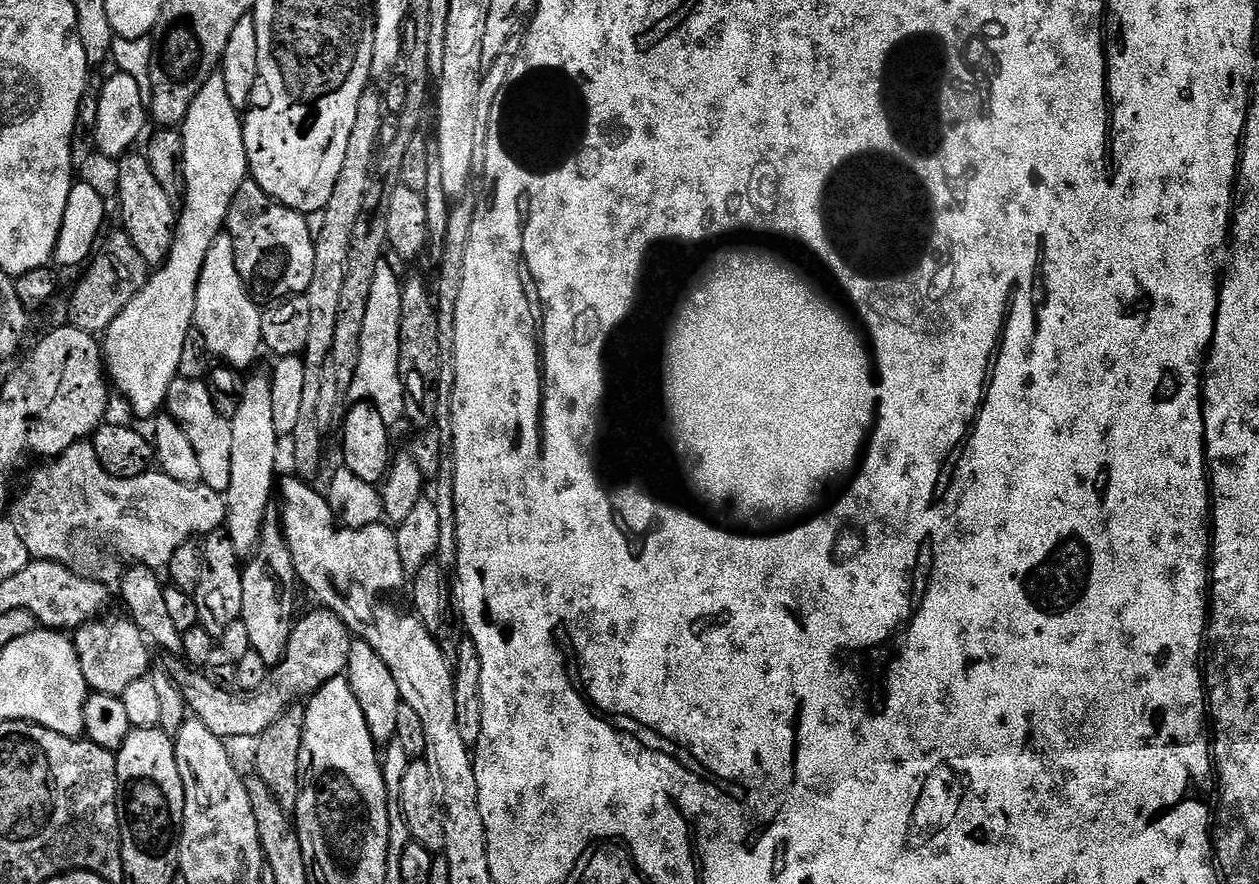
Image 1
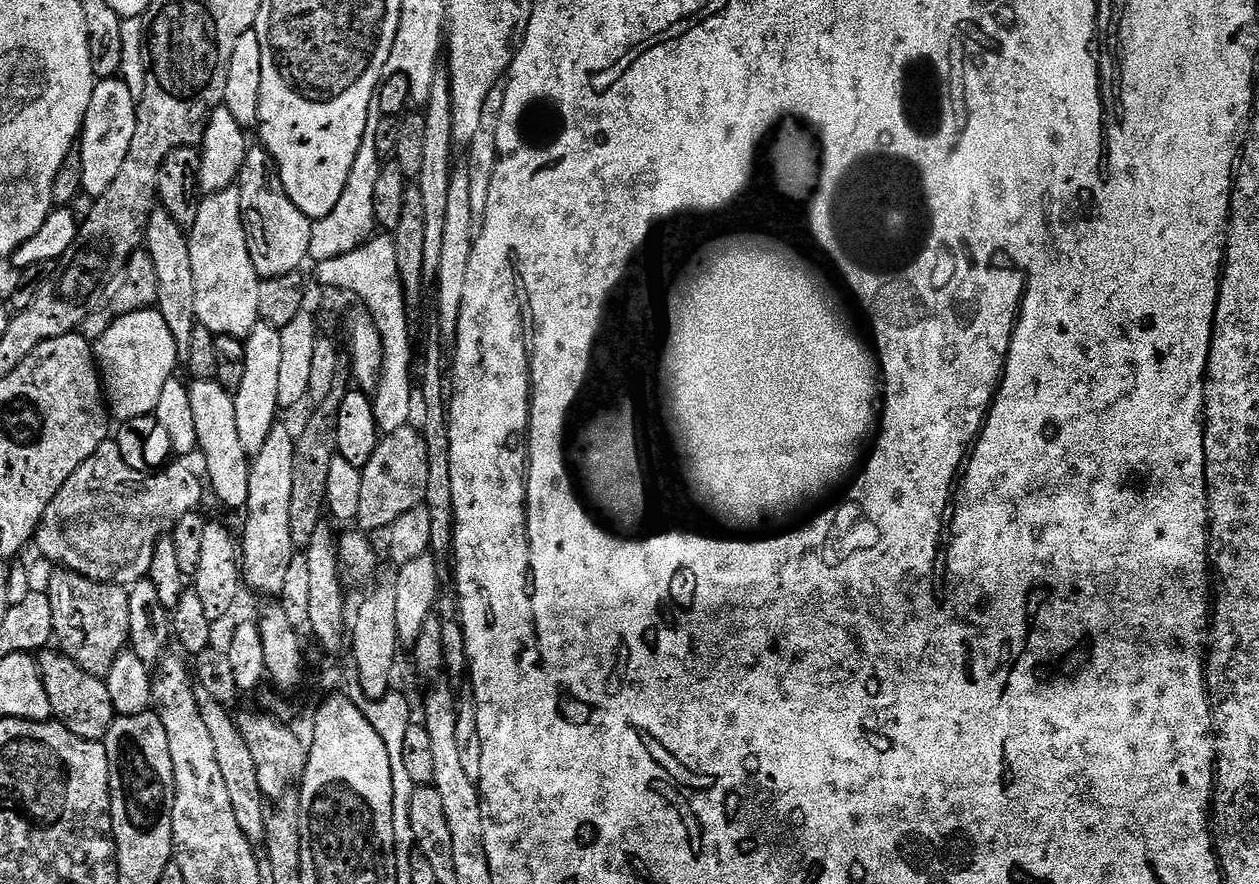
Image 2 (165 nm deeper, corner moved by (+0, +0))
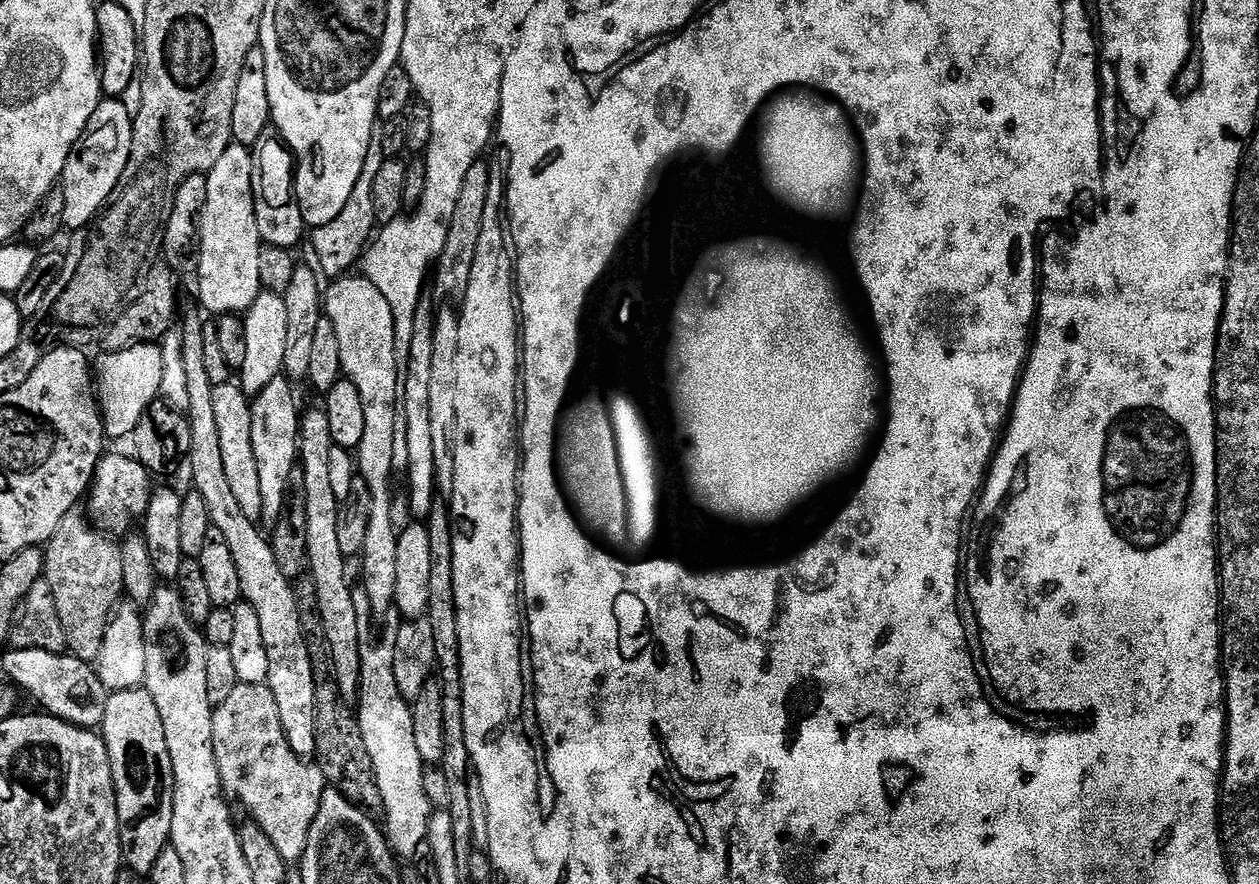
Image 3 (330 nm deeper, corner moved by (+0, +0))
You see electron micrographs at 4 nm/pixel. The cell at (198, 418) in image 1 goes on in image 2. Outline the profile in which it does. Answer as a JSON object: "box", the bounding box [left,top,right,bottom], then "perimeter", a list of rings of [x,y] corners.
{"box":[188,380,250,510],"perimeter":[[[192,380],[188,384],[190,407],[194,413],[194,427],[198,429],[196,447],[199,455],[204,455],[204,468],[208,471],[206,484],[228,508],[243,510],[248,507],[250,498],[250,454],[238,438],[238,414],[236,397],[214,380]]]}

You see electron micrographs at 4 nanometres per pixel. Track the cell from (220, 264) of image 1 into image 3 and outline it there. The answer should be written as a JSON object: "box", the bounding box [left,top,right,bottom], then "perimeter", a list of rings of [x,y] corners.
{"box":[198,143,262,314],"perimeter":[[[233,143],[214,162],[214,166],[206,173],[208,185],[206,186],[206,206],[200,215],[200,255],[198,257],[198,277],[200,276],[200,304],[211,314],[243,314],[248,311],[249,306],[260,296],[262,287],[258,278],[258,254],[262,247],[262,241],[258,234],[258,222],[254,218],[254,198],[252,197],[252,153],[243,144]]]}

